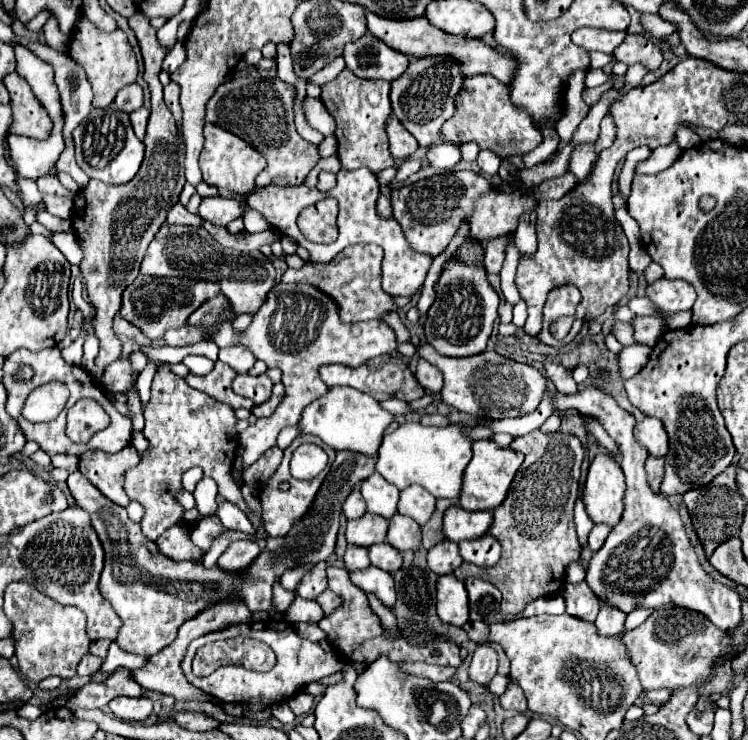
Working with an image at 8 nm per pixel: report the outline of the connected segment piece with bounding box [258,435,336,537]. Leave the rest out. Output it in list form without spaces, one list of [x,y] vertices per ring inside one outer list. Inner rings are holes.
[[[300,435],[300,437],[296,437],[294,443],[284,451],[284,459],[282,459],[280,467],[278,467],[276,473],[264,483],[264,487],[258,491],[260,507],[262,507],[262,519],[266,521],[266,533],[272,535],[272,537],[282,537],[282,535],[286,535],[286,533],[290,531],[292,523],[294,523],[296,519],[300,519],[300,517],[308,511],[308,507],[312,505],[312,501],[314,501],[314,497],[316,497],[316,493],[318,493],[318,489],[320,489],[320,485],[322,485],[322,479],[326,477],[326,473],[330,471],[330,465],[332,465],[332,463],[328,463],[328,467],[326,467],[318,477],[314,477],[314,479],[310,479],[310,481],[298,481],[298,479],[294,479],[294,477],[290,475],[288,465],[290,465],[292,449],[300,447],[302,443],[316,443],[316,445],[320,445],[320,447],[328,453],[328,459],[330,459],[330,461],[336,457],[336,451],[334,451],[332,447],[328,447],[322,439],[316,439],[314,435]],[[282,481],[288,481],[288,483],[290,483],[290,491],[280,491],[280,489],[278,489],[278,485],[280,485]]]

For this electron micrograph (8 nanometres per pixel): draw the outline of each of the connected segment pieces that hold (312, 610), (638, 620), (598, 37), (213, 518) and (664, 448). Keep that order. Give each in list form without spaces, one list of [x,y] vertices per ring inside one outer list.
[[[298,595],[294,597],[294,601],[290,603],[290,607],[284,611],[282,615],[286,621],[290,623],[300,623],[300,621],[314,621],[318,623],[324,613],[320,609],[320,605],[316,601],[308,601],[308,599],[300,599]]]
[[[637,607],[635,610],[630,612],[625,620],[625,630],[632,631],[636,627],[639,627],[653,612],[651,609],[645,609]]]
[[[578,29],[572,41],[588,51],[612,53],[626,37],[626,31],[606,31],[606,29]]]
[[[216,515],[206,516],[202,518],[201,522],[193,530],[191,539],[195,545],[204,551],[205,555],[210,549],[212,541],[222,531],[225,531],[225,528]]]
[[[646,417],[634,429],[636,439],[650,451],[650,455],[664,457],[668,453],[668,433],[656,417]]]

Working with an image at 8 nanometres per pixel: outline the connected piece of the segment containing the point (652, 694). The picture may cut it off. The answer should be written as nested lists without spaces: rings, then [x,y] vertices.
[[[659,689],[646,692],[646,698],[653,704],[660,706],[665,703],[672,695],[672,690],[669,689]]]

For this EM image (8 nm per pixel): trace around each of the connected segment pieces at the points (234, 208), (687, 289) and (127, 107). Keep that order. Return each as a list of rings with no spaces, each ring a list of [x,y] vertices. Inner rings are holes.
[[[202,197],[200,203],[200,217],[214,223],[214,225],[228,225],[234,219],[244,217],[244,209],[248,205],[240,203],[236,199],[224,199],[224,197]]]
[[[660,279],[652,285],[648,285],[646,295],[666,313],[678,313],[688,311],[696,301],[696,291],[690,283],[684,283],[680,279]]]
[[[132,83],[132,85],[126,85],[124,89],[118,91],[116,95],[116,107],[124,113],[130,113],[130,111],[136,111],[142,107],[144,103],[144,97],[142,97],[142,87],[138,83]]]

